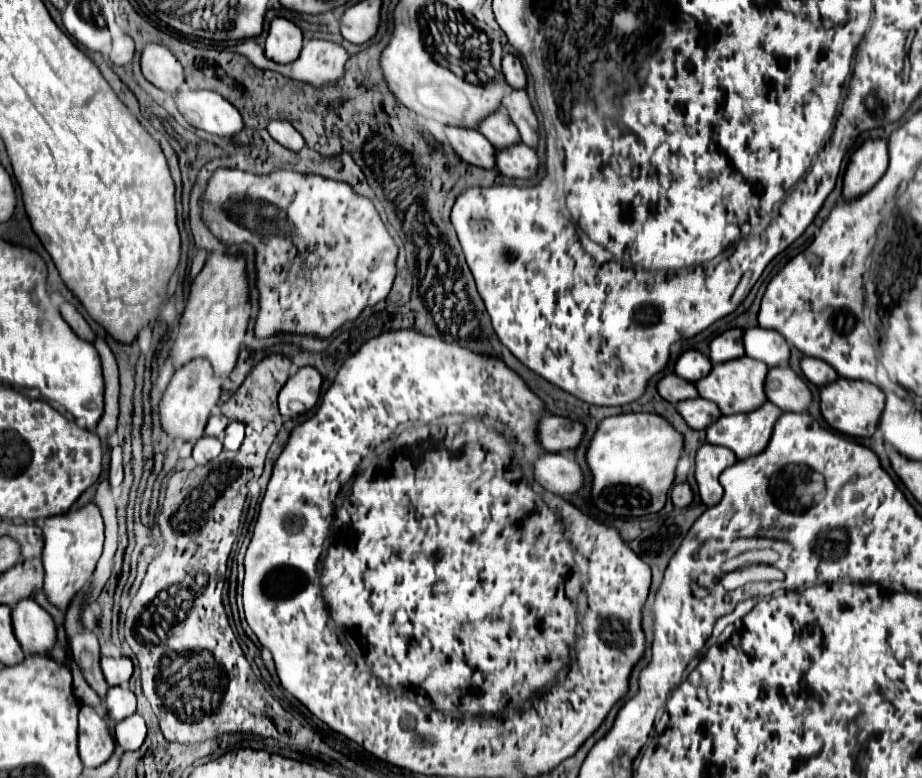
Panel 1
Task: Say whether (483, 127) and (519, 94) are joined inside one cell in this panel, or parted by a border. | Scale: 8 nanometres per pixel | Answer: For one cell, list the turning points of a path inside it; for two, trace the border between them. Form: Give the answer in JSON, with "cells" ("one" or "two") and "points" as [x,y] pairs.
{"cells":"two","points":[[501,108],[505,108],[505,110],[508,112],[508,115],[510,116],[510,119],[518,128],[520,140]]}

